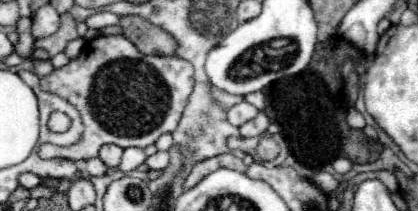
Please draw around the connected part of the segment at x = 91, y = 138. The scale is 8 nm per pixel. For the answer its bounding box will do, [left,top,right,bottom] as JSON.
[40,36,194,160]

